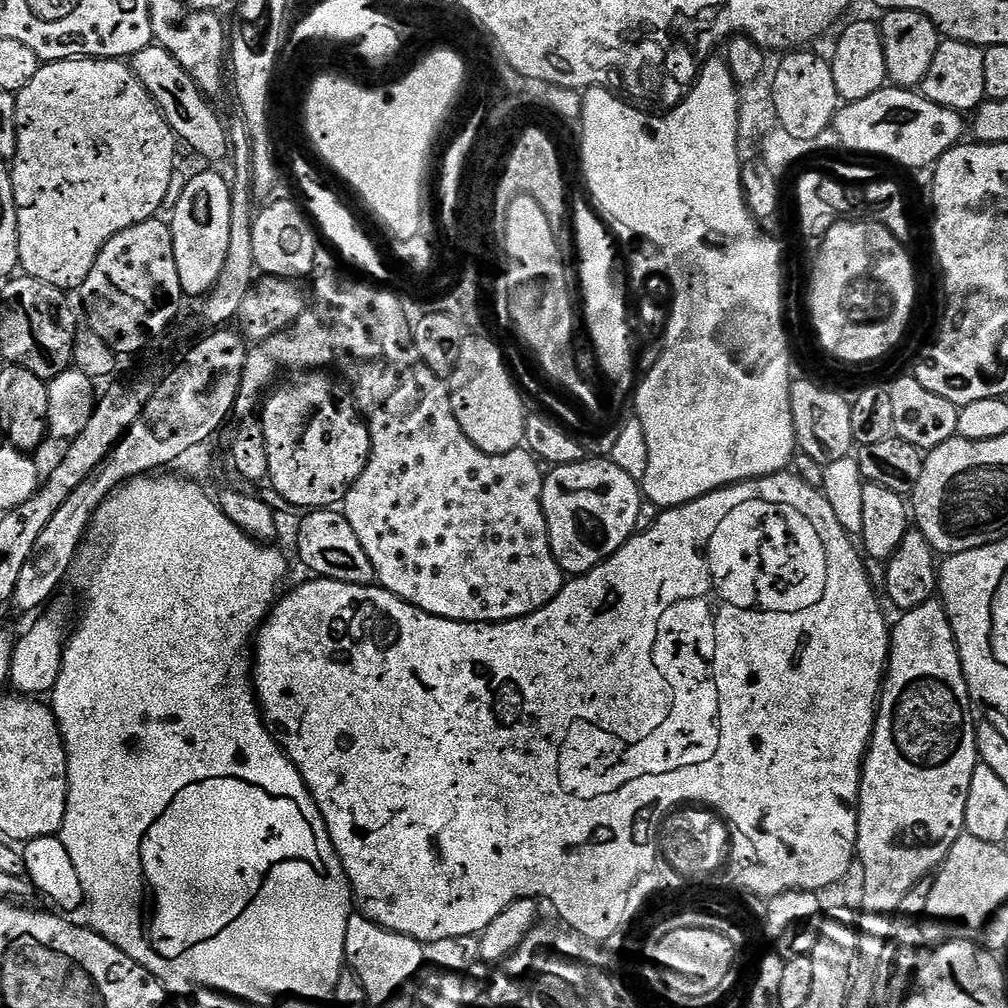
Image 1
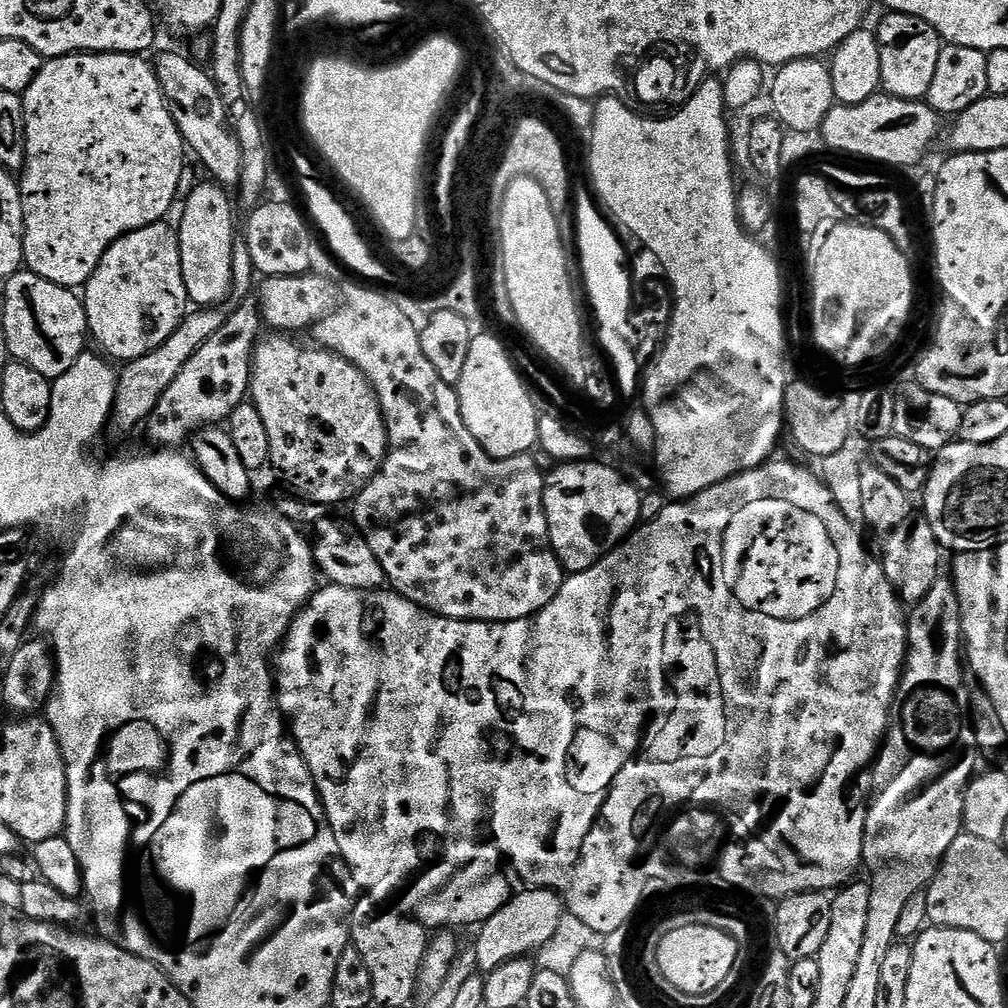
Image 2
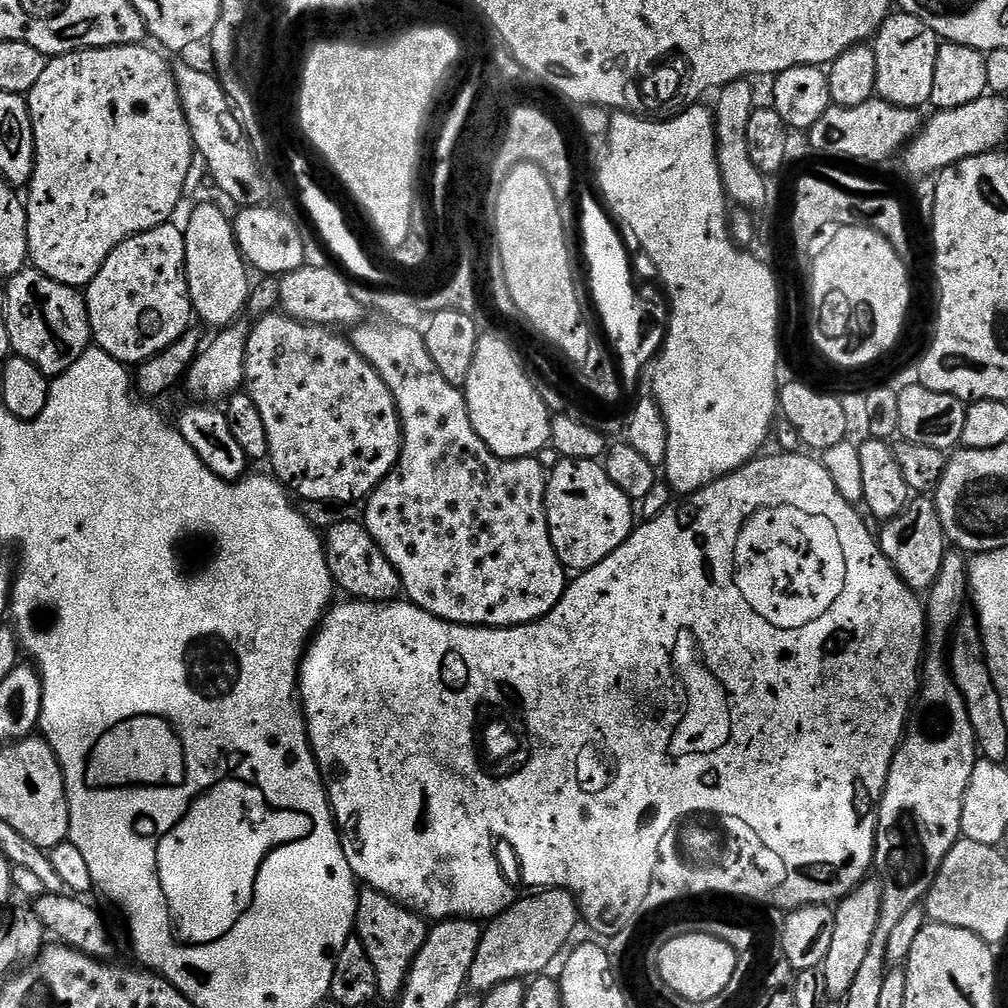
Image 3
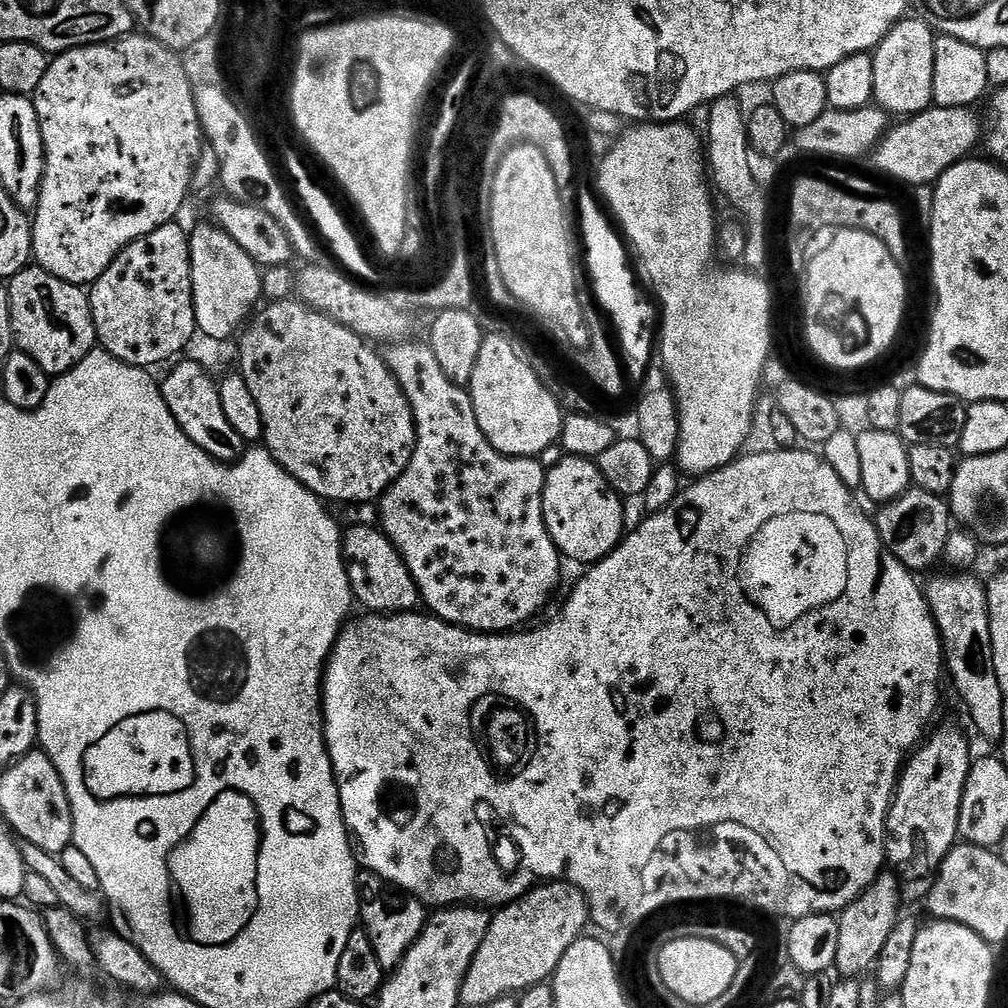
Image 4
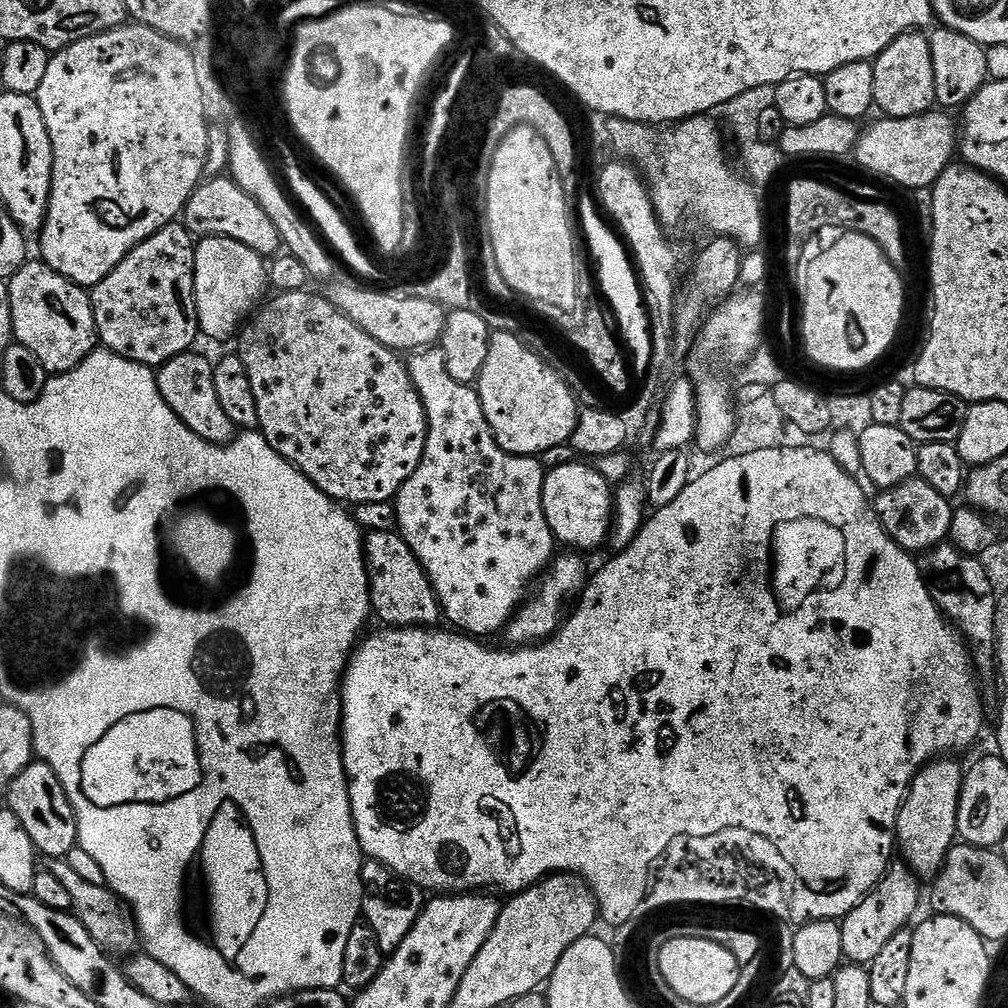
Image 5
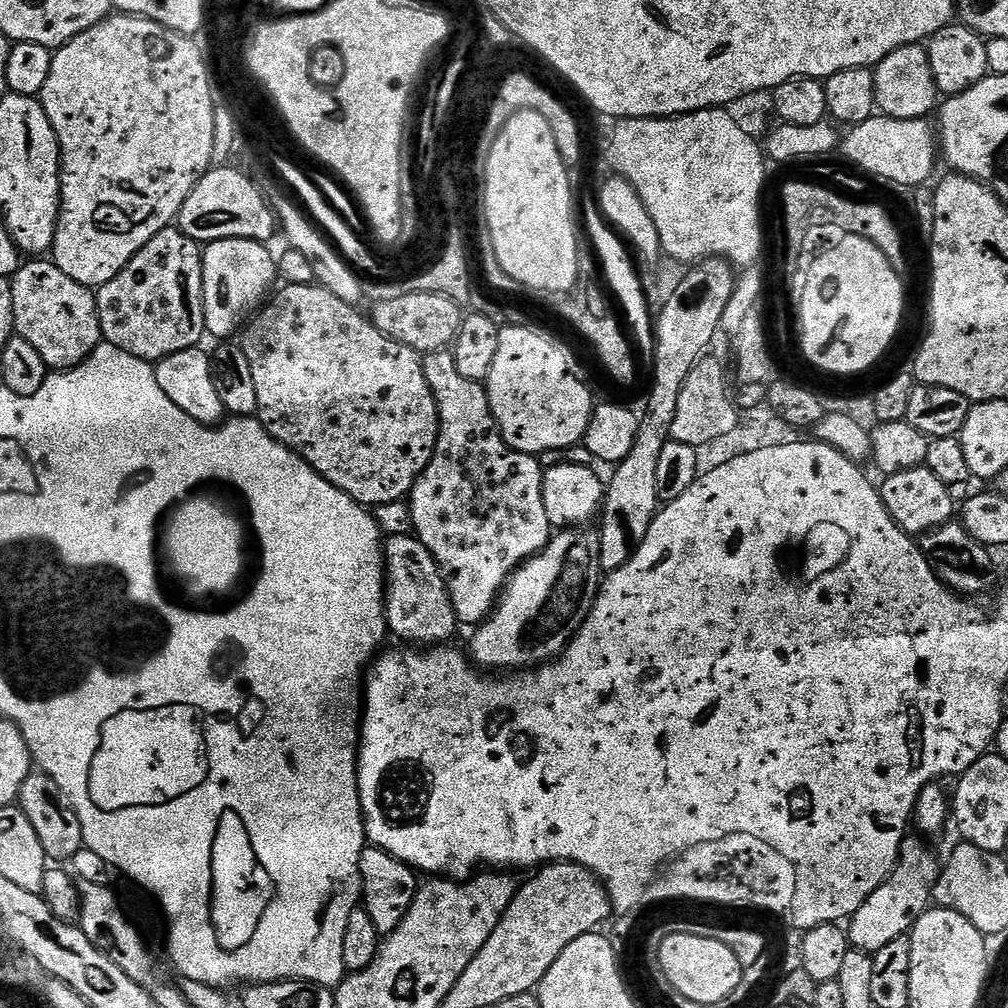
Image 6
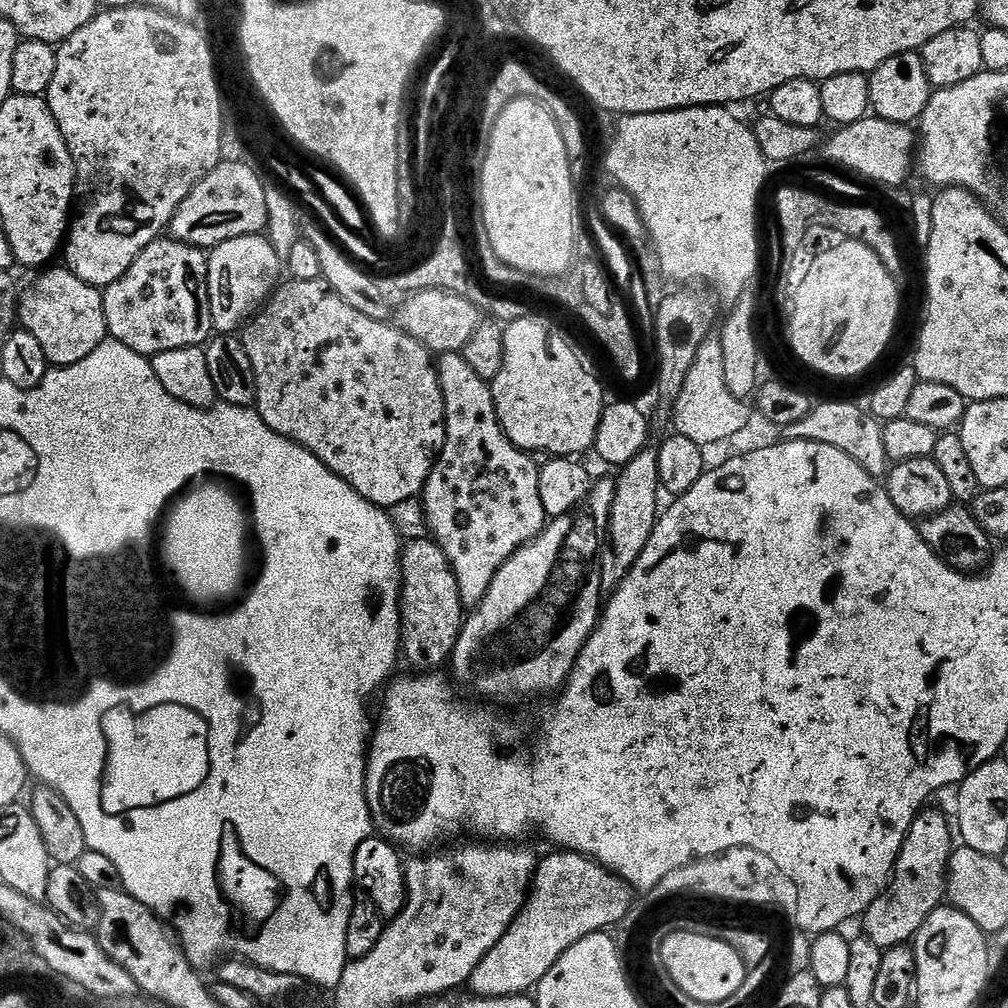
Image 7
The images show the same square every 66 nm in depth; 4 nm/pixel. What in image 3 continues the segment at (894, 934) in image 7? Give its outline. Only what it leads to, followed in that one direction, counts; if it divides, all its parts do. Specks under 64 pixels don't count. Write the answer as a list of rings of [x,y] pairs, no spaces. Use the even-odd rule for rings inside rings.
[[[866,878],[849,896],[843,897],[835,905],[834,938],[822,965],[824,990],[829,997],[847,996],[866,954],[870,954],[870,942],[874,942],[874,934],[878,930],[878,918],[882,914],[883,893],[884,886],[879,879]]]

